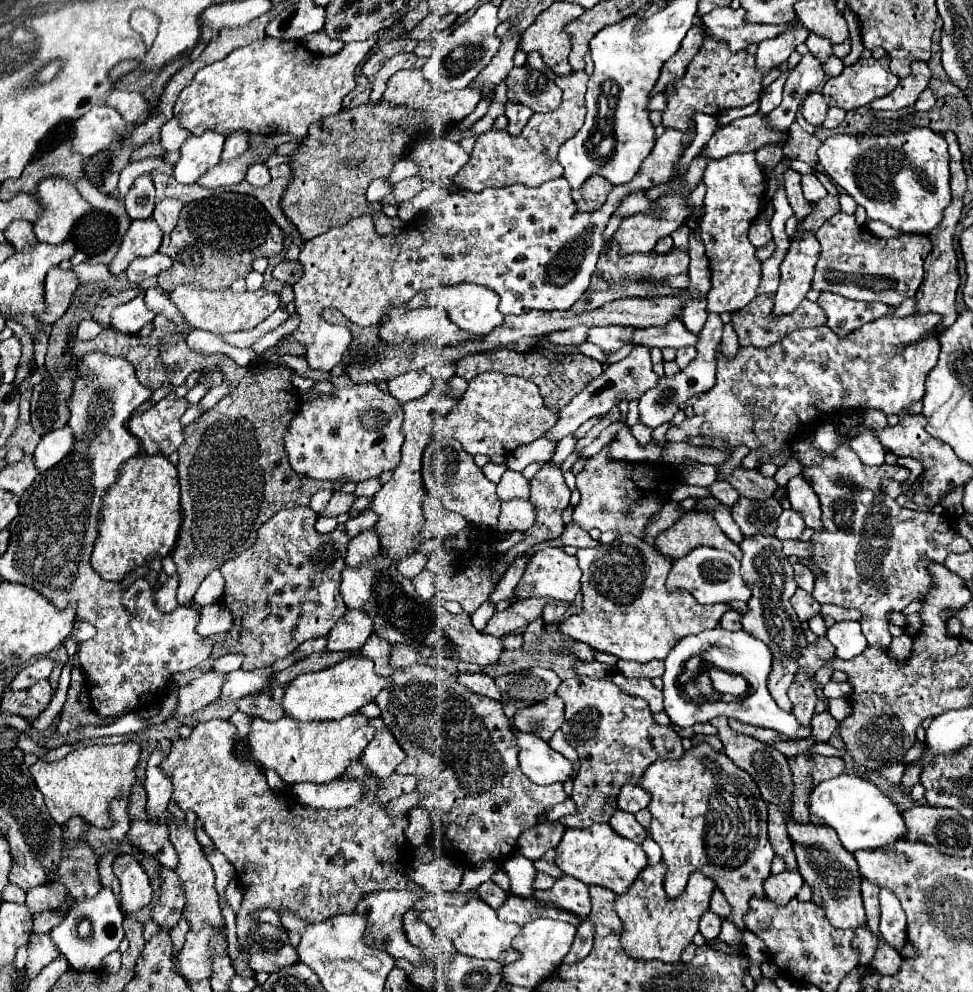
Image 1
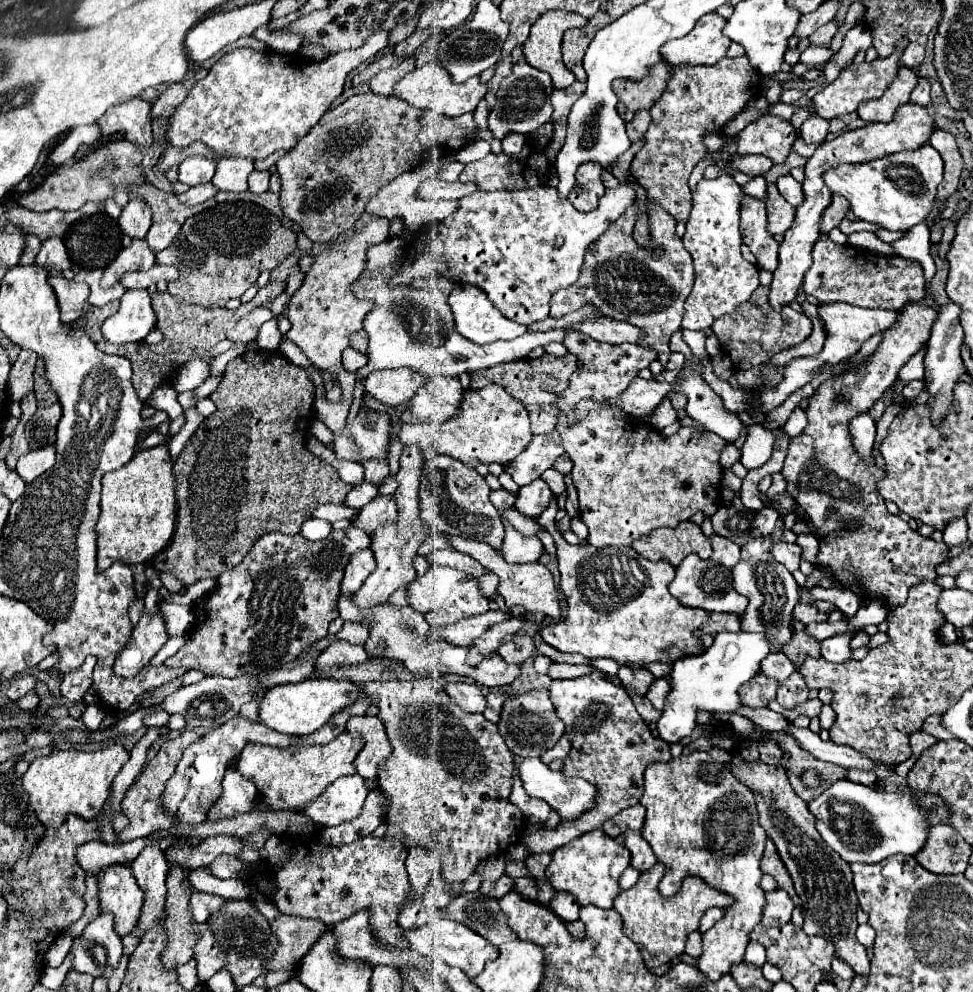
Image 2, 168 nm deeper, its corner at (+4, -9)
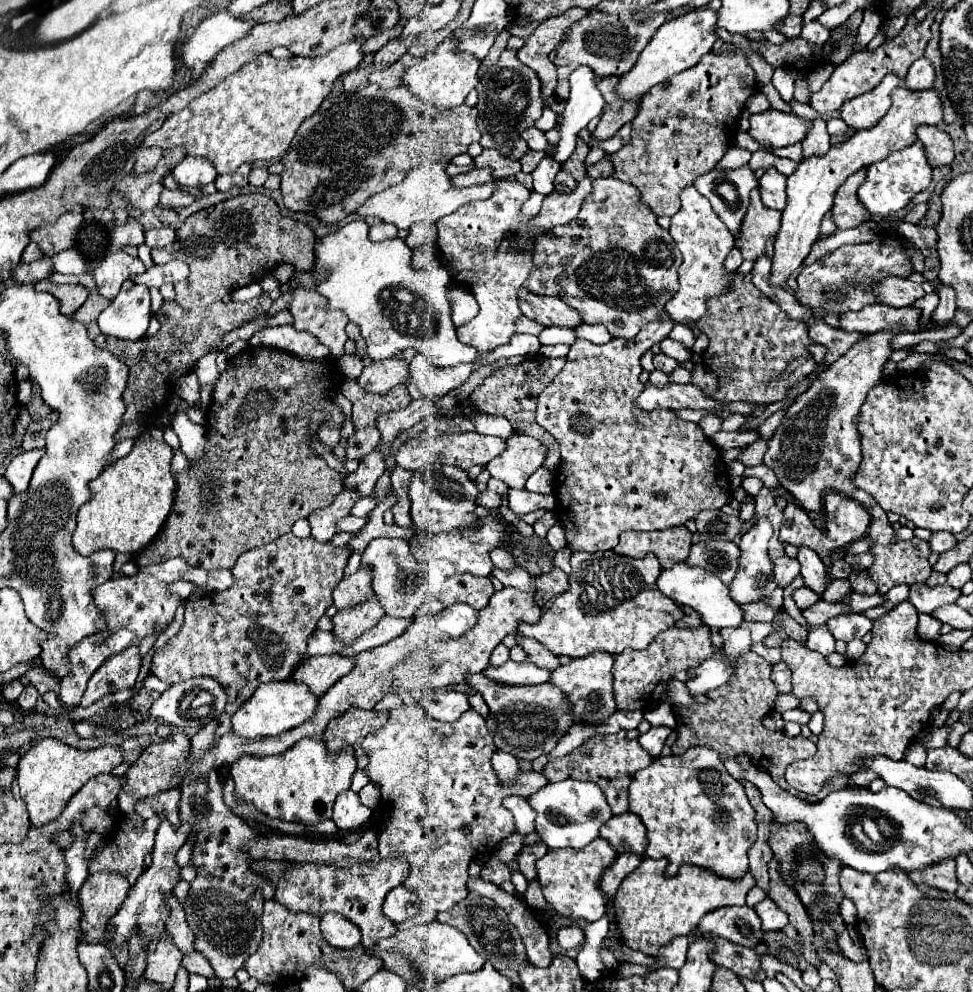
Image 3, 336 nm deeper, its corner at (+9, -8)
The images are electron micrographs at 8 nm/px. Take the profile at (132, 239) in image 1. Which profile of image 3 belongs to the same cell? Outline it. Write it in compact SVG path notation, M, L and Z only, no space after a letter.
M122 250L106 254L104 260L94 268L94 280L98 284L100 296L112 300L120 292L124 280L128 280L132 274L142 274L144 270L146 266L140 258L134 258Z

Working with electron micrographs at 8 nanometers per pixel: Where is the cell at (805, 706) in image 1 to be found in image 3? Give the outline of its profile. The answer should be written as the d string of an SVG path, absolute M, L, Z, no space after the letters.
M778 662L772 666L772 682L776 684L780 694L792 694L792 682L790 682L790 668L784 662Z

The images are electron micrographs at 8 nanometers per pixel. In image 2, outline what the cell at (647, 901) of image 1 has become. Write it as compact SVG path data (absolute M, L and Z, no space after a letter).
M655 863L651 869L643 871L639 875L639 881L631 889L617 895L613 905L623 919L623 933L639 947L647 967L671 963L675 957L679 957L683 953L687 935L699 927L699 919L707 909L711 907L725 909L731 903L735 903L731 895L713 889L701 877L685 877L683 887L677 895L663 897L657 889L663 877L663 869L655 869L655 867L663 867L663 863Z

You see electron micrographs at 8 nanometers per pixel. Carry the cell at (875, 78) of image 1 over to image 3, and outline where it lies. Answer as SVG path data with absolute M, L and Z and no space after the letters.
M932 10L922 22L918 22L916 18L910 16L908 24L904 26L904 30L902 30L894 40L882 44L882 46L876 48L874 52L868 52L868 50L856 52L856 54L852 54L846 62L838 64L838 66L834 68L832 76L830 76L830 78L824 82L824 86L820 88L820 92L816 92L816 94L810 98L810 106L812 106L820 116L828 116L828 114L840 110L846 100L852 100L852 98L856 98L856 96L860 96L860 94L866 94L866 92L874 90L874 88L880 84L880 80L882 80L886 74L890 74L890 72L894 72L898 78L904 80L904 78L906 78L906 72L908 72L908 66L924 54L924 46L926 46L926 42L930 40L930 24L932 24L932 20L934 20L934 14L936 14L936 10Z

